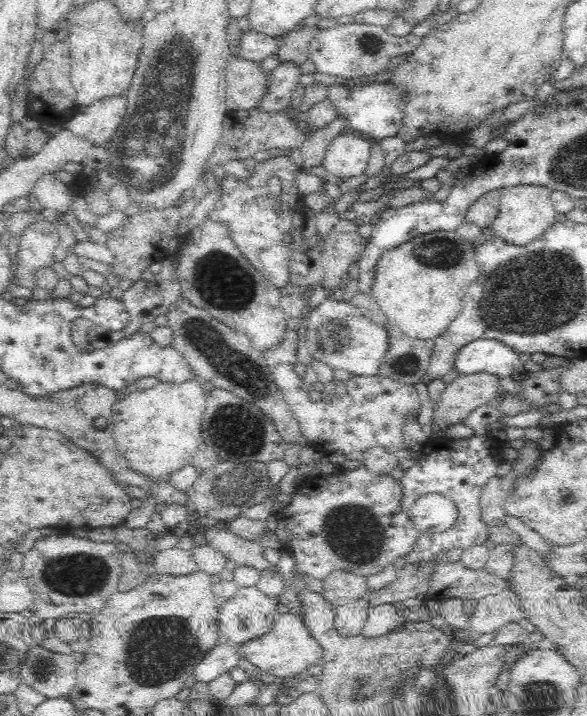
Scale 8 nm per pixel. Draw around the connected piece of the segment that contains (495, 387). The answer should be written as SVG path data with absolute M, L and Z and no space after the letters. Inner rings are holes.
M485 372L456 377L433 401L433 424L445 433L451 426L465 422L501 389L497 379Z

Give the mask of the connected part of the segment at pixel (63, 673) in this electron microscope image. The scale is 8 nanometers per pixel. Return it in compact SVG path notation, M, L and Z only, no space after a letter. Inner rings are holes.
M35 643L28 650L27 659L21 667L20 678L22 683L32 686L47 699L68 697L76 684L78 666L78 662L72 656L50 652Z

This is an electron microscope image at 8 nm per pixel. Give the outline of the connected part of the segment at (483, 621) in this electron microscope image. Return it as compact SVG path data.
M504 589L499 594L486 596L476 601L472 616L469 617L465 637L476 639L486 634L494 634L506 624L524 619L520 600L512 590Z

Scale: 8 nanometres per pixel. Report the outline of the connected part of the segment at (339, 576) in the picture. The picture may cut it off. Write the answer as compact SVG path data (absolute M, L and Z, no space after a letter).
M348 571L331 572L323 580L323 587L322 598L335 608L362 600L369 592L367 576Z

